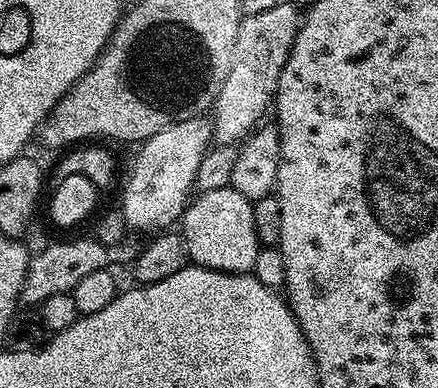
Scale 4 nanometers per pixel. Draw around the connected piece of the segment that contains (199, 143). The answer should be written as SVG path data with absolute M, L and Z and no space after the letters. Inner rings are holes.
M206 117L181 120L161 128L138 147L135 167L123 186L123 218L132 231L163 232L180 221L196 189L197 168L213 146L213 126Z

